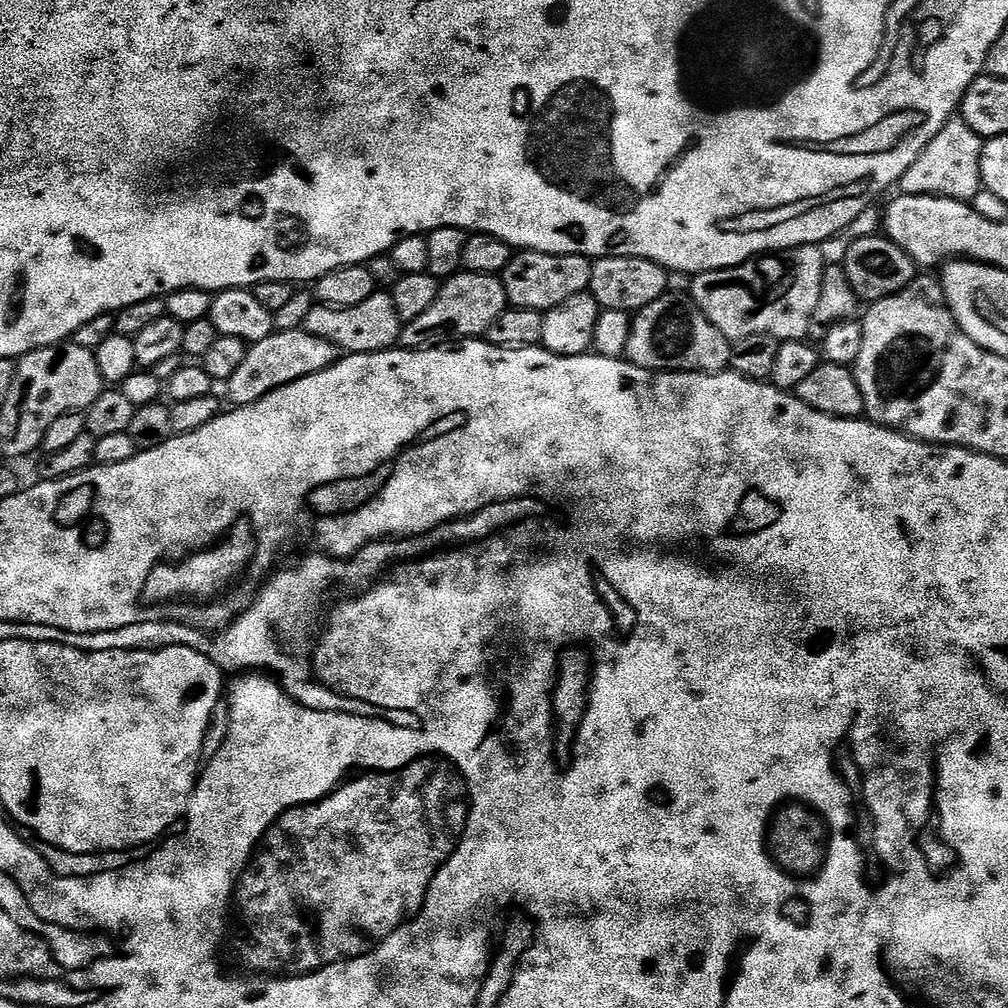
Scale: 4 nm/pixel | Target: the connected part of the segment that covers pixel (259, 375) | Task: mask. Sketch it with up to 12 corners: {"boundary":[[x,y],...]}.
{"boundary":[[303,330],[251,345],[226,381],[236,406],[339,364]]}

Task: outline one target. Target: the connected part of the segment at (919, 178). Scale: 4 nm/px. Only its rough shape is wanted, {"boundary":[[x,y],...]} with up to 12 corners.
{"boundary":[[953,118],[898,188],[971,202],[981,190],[979,136]]}

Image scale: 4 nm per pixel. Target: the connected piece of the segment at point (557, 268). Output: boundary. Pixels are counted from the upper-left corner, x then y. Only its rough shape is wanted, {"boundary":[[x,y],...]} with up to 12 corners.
{"boundary":[[520,250],[502,279],[511,307],[546,313],[588,291],[592,260]]}

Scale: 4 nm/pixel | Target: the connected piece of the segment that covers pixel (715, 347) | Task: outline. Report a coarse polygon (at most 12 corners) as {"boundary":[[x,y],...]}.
{"boundary":[[691,295],[632,316],[627,359],[651,372],[725,371],[732,344]]}

